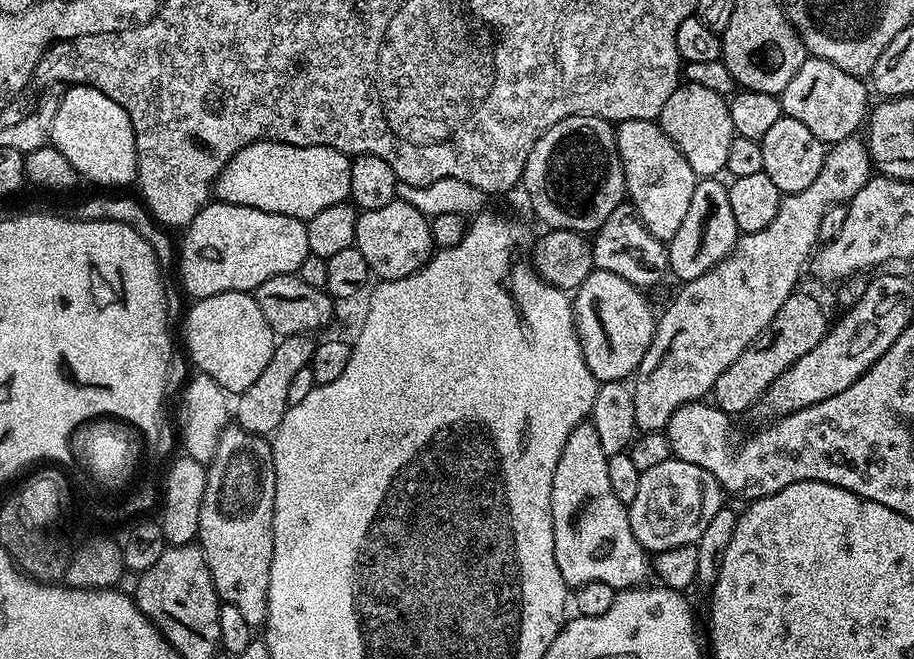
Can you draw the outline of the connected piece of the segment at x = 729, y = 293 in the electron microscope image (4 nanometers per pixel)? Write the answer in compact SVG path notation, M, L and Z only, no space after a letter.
M859 135L848 136L831 145L824 153L818 178L814 178L806 190L784 196L778 206L778 214L774 214L774 219L770 226L766 226L766 230L743 233L730 254L722 258L722 262L706 270L702 278L694 278L679 285L680 293L669 302L664 313L659 313L650 350L646 350L646 358L642 358L634 373L636 384L631 391L634 418L640 432L664 432L674 410L703 401L711 393L722 370L726 370L726 366L730 366L730 362L734 362L734 358L738 358L738 354L742 354L742 350L746 350L746 346L750 346L750 342L754 342L758 334L770 326L774 314L782 310L782 302L786 302L786 298L797 291L799 284L796 283L799 282L800 275L806 272L806 265L811 261L812 253L821 239L819 236L824 228L826 214L831 208L847 205L873 175L868 145Z

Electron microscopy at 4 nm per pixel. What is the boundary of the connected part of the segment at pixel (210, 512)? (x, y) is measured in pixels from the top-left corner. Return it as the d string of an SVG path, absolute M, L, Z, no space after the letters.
M228 426L218 438L212 461L206 465L208 477L206 490L202 494L202 510L198 514L198 543L204 552L210 578L221 601L235 606L242 618L253 626L263 625L268 616L268 586L270 584L270 562L274 554L274 490L276 475L272 461L272 445L265 437L255 436L239 426Z

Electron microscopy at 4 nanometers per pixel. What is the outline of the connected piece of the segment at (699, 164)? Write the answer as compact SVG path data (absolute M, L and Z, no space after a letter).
M689 82L681 83L666 98L658 117L660 129L674 142L677 150L684 155L686 162L696 171L697 177L716 178L726 169L726 157L730 151L730 142L737 136L730 122L728 100L718 93Z

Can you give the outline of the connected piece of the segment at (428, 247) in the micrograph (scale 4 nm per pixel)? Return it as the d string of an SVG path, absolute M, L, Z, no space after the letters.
M391 200L378 210L363 210L356 218L355 248L366 258L366 266L373 277L397 280L414 274L433 254L429 217L422 215L410 202Z

